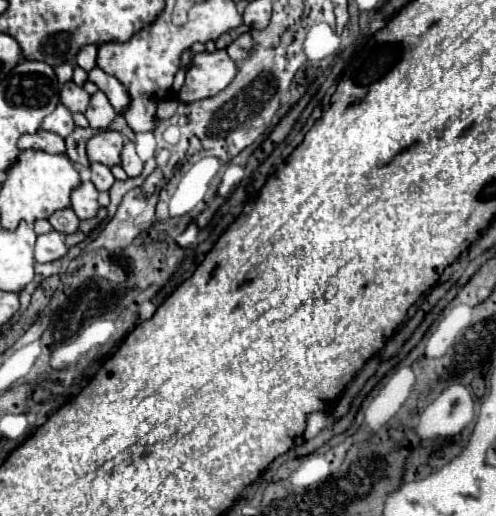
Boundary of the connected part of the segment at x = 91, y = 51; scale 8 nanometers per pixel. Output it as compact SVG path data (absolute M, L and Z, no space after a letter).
M87 45L79 51L77 65L83 67L85 71L91 71L95 67L95 57L97 57L97 45Z

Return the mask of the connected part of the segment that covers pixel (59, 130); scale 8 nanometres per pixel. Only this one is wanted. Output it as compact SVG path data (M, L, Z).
M57 105L57 109L43 119L41 129L51 131L51 133L57 133L57 135L61 135L61 137L65 139L65 137L69 137L69 135L73 133L75 123L73 123L73 119L71 119L69 109L63 107L63 105Z

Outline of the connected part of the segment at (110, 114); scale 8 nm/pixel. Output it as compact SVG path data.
M97 91L95 95L91 95L89 107L85 111L85 117L89 121L89 125L93 129L107 129L109 123L115 119L115 109L111 107L107 95L103 91Z

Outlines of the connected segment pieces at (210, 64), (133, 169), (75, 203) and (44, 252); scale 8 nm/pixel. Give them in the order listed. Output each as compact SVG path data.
M217 49L213 53L197 53L193 55L191 67L187 69L187 77L179 91L179 99L183 103L193 103L199 99L213 97L233 81L235 73L237 65L235 61L231 61L225 49Z
M127 141L123 145L123 151L121 151L121 167L125 169L125 173L129 177L137 177L141 173L141 169L143 169L143 161L135 153L135 143L133 141Z
M89 179L81 181L81 185L71 191L71 209L77 213L79 219L95 217L95 213L99 209L97 195L99 195L99 191L95 189L95 185Z
M57 231L45 233L37 237L35 243L35 259L37 263L49 263L55 259L61 259L67 253L67 247L63 243L63 235Z

